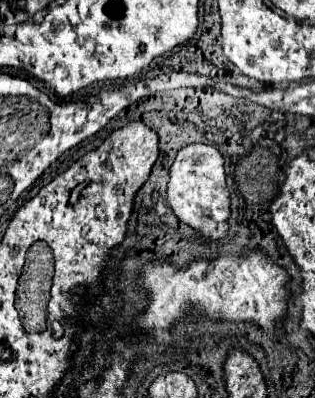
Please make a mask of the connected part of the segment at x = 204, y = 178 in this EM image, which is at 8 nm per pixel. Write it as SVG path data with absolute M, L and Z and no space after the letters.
M187 145L177 153L169 175L167 201L173 213L207 239L225 237L229 219L229 191L225 185L223 155L213 145Z

